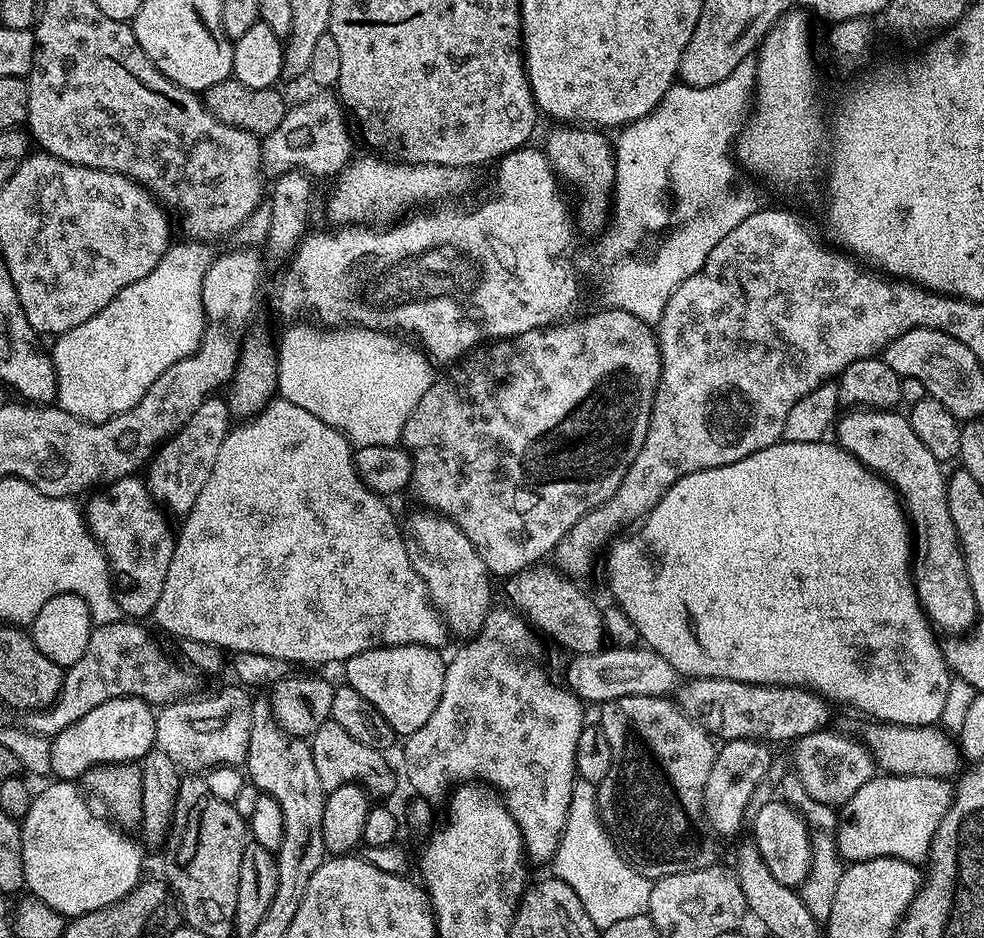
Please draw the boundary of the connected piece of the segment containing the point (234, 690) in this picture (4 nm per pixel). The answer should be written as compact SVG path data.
M239 685L210 694L192 694L163 705L156 718L156 747L162 749L183 771L198 774L217 766L238 766L249 748L252 725L251 695Z

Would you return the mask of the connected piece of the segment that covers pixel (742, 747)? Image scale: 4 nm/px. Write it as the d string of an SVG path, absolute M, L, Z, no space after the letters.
M730 740L719 745L704 791L704 812L717 837L736 836L743 824L745 827L744 811L747 810L756 787L763 782L764 775L768 772L768 763L772 760L768 748L767 743L759 740Z

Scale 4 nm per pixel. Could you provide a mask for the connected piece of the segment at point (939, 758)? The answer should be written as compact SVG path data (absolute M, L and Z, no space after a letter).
M868 722L868 725L864 728L864 736L862 735L862 743L871 752L877 769L881 773L890 776L938 776L941 778L952 778L952 775L955 777L961 771L962 753L957 741L940 726Z

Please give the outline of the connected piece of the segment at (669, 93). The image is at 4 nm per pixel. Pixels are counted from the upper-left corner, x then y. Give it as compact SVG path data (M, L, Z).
M755 55L747 56L745 60L738 62L738 66L734 66L734 70L727 78L722 78L722 82L714 82L714 86L690 86L683 82L677 82L672 85L670 90L666 90L662 102L658 102L658 106L654 106L654 110L650 110L650 114L646 114L632 124L626 124L619 129L617 136L620 137L615 137L614 140L616 153L614 207L610 212L610 227L603 233L603 236L605 235L604 241L601 242L600 253L596 256L596 276L600 279L600 296L605 300L603 303L607 307L626 310L626 314L634 314L634 318L642 318L642 322L653 326L659 325L662 314L666 310L666 302L670 302L670 294L674 294L674 290L678 290L678 286L682 286L682 282L686 282L686 278L690 278L704 267L710 250L714 250L714 246L718 246L718 242L722 242L722 238L726 238L726 234L730 234L730 230L734 230L734 226L739 226L744 219L750 218L750 214L765 207L766 200L764 200L763 190L755 184L755 182L757 183L755 179L745 175L741 165L733 155L734 145L744 130L750 109L754 104L756 62Z

